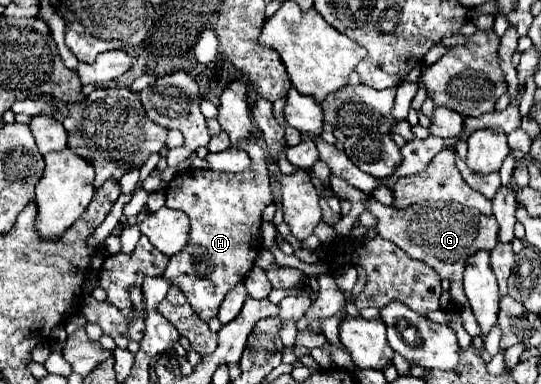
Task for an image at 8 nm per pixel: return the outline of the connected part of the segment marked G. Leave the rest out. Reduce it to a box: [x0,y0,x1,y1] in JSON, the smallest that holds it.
[367,198,499,336]

